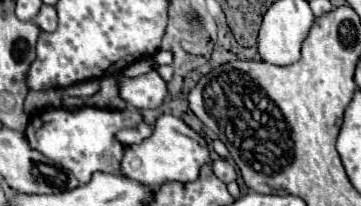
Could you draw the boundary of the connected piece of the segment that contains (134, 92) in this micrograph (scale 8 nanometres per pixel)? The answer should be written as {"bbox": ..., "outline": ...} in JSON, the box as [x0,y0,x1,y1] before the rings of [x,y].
{"bbox":[118,69,168,109],"outline":[[[154,69],[142,77],[128,79],[124,75],[118,75],[118,79],[122,99],[126,99],[136,109],[156,109],[168,97],[168,85]]]}

